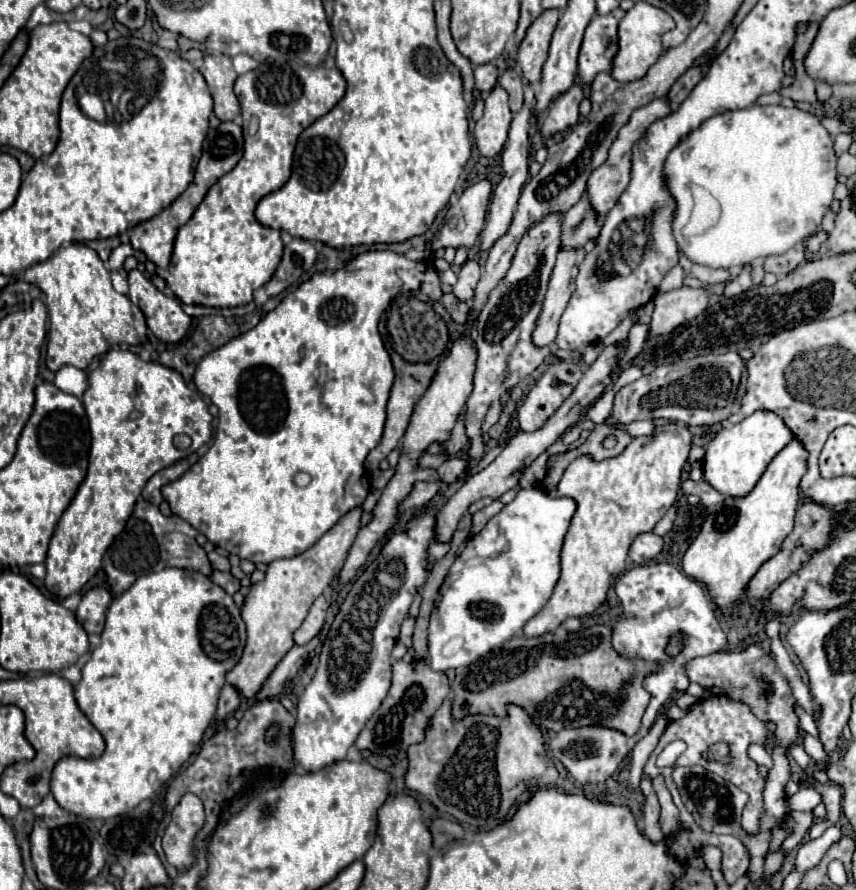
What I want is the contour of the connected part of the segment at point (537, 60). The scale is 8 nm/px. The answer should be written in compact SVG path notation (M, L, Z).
M547 9L545 13L541 13L527 29L527 35L519 45L519 49L515 51L515 55L511 55L509 67L517 67L529 83L541 81L543 63L547 61L551 35L555 31L557 21L559 21L557 9Z

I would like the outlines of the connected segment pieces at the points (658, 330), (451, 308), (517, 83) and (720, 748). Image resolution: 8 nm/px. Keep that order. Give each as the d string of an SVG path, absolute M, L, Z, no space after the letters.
M687 285L671 289L665 293L655 293L653 297L653 321L649 333L663 335L671 333L675 327L695 319L709 305L709 287L691 289Z
M443 295L441 301L443 301L445 309L449 311L453 323L455 323L455 325L463 325L463 319L467 319L467 307L471 307L471 301L463 303L463 301L455 299L453 295Z
M505 69L499 77L499 85L509 93L509 107L513 113L517 113L523 105L523 83L521 75L515 69Z
M713 743L711 747L707 747L705 757L707 757L707 761L717 761L717 763L729 763L731 761L727 743Z

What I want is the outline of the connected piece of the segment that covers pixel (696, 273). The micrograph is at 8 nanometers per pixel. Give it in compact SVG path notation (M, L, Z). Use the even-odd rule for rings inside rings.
M679 251L679 263L685 269L685 275L693 275L699 281L707 283L707 285L717 285L717 283L725 283L731 279L731 271L729 269L713 269L713 267L703 267L697 263L691 263L691 259L687 259L681 251Z

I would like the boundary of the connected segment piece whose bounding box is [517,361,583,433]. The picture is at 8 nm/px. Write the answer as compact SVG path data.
M557 361L553 363L525 397L517 409L519 427L525 433L537 431L547 423L547 419L563 405L563 401L573 393L583 371L575 363Z

